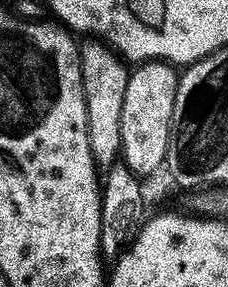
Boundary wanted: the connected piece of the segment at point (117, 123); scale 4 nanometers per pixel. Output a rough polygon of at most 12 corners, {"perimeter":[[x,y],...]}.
{"perimeter":[[88,39],[79,50],[89,150],[120,159],[128,65]]}

